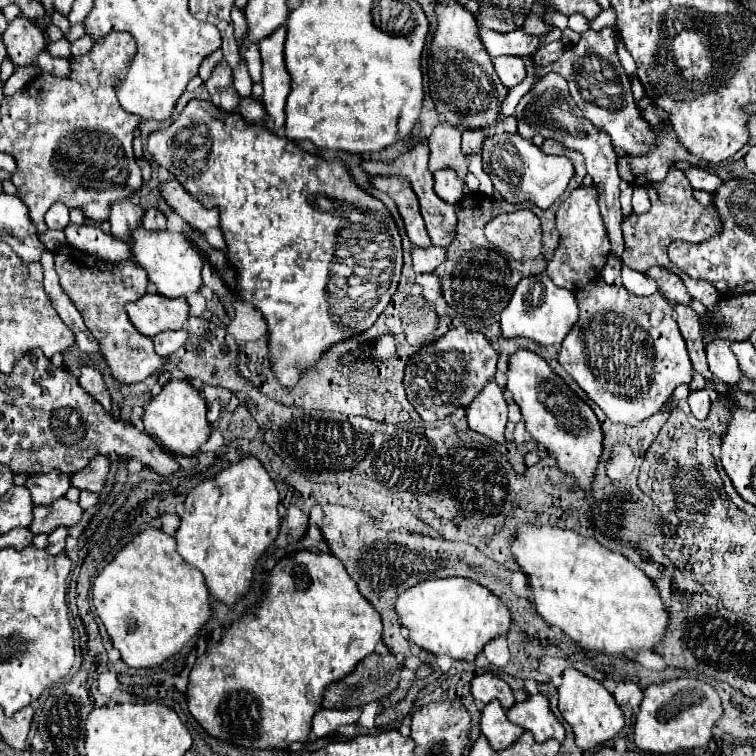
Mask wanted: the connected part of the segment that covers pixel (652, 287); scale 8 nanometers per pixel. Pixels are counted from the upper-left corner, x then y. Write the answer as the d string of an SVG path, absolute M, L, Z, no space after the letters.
M623 266L623 270L621 270L621 282L623 282L623 286L629 292L633 292L637 296L651 296L651 294L657 292L657 284L651 278L647 278L641 272L631 270L629 266Z

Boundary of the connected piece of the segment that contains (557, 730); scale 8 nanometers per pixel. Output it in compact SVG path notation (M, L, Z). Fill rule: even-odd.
M533 694L523 702L515 702L515 706L507 710L507 718L523 730L533 732L537 742L545 742L549 738L563 742L565 738L565 730L551 712L549 700L543 694Z

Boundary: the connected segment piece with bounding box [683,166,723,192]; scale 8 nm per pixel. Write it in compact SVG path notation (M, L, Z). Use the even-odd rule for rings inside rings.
M689 166L689 168L685 168L683 172L687 174L687 180L691 182L691 186L693 186L695 190L713 192L713 190L717 190L717 186L721 186L721 182L723 182L719 176L715 176L715 174L711 174L711 172L705 172L705 170L701 170L701 168L695 168L695 166Z

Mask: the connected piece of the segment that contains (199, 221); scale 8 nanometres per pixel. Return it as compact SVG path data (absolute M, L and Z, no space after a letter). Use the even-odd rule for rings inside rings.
M175 178L159 184L159 190L161 190L161 198L167 202L167 206L175 214L179 214L191 228L195 228L199 232L203 232L207 228L219 228L219 212L199 206L199 202L191 194L187 194Z

